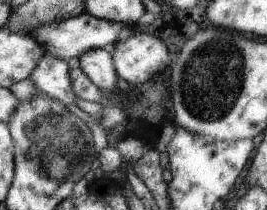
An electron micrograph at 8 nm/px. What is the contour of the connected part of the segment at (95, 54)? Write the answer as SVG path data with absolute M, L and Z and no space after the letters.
M104 48L86 50L78 57L78 69L100 90L112 92L116 88L118 74L114 70L112 58Z

